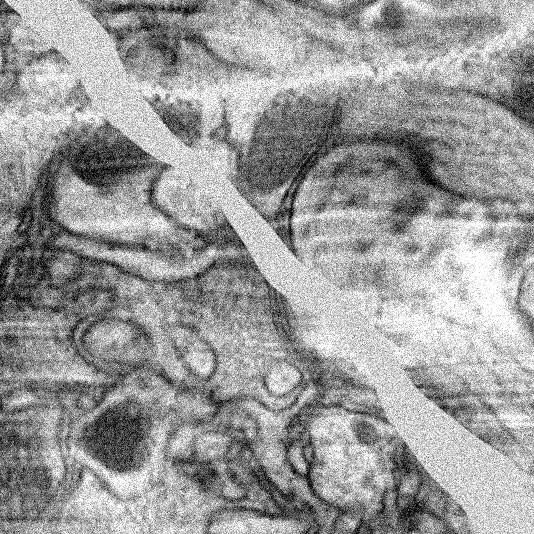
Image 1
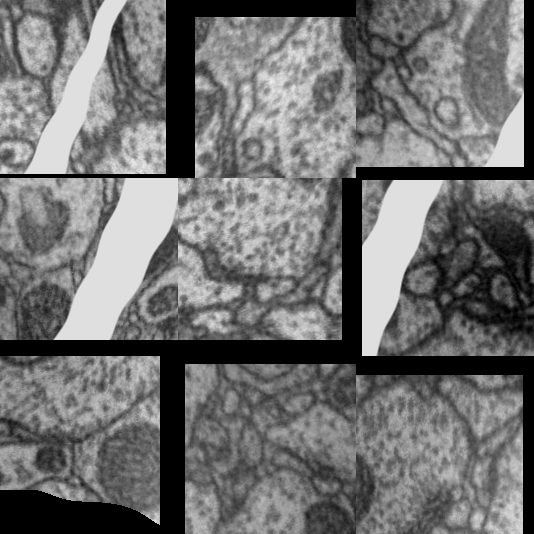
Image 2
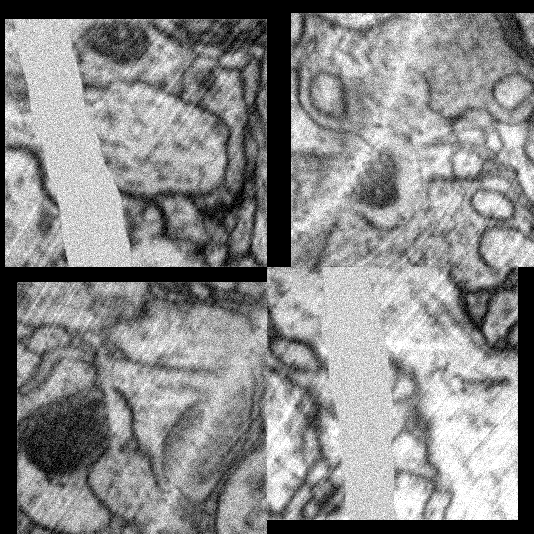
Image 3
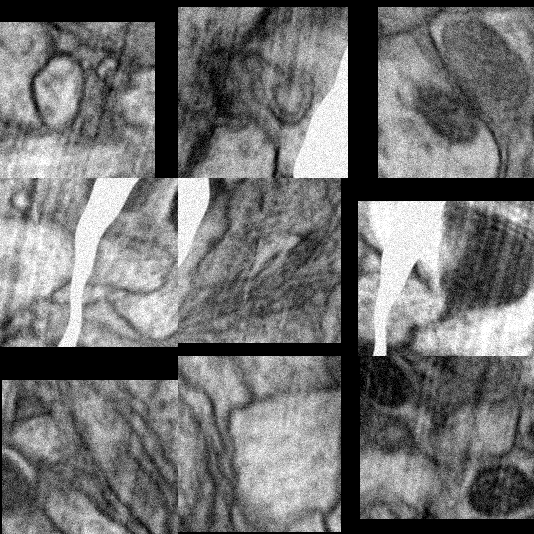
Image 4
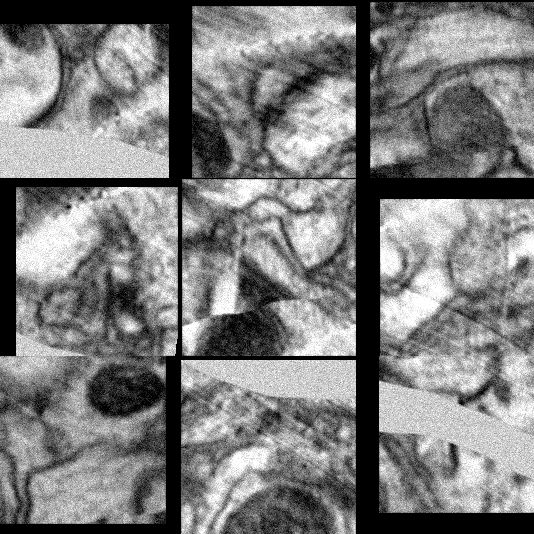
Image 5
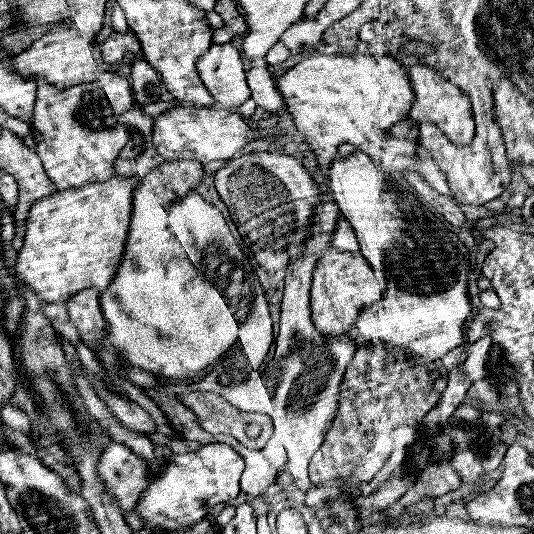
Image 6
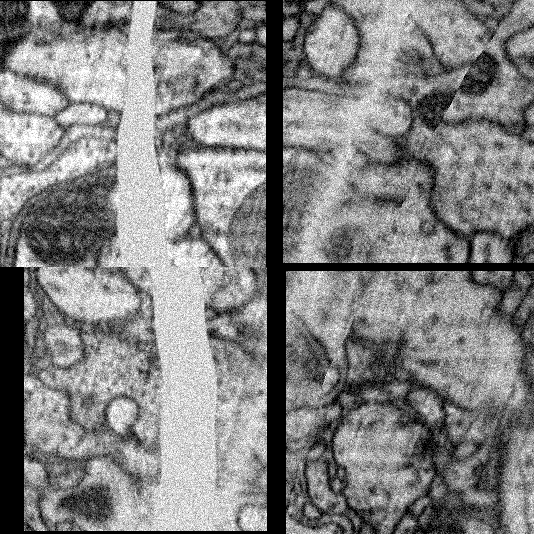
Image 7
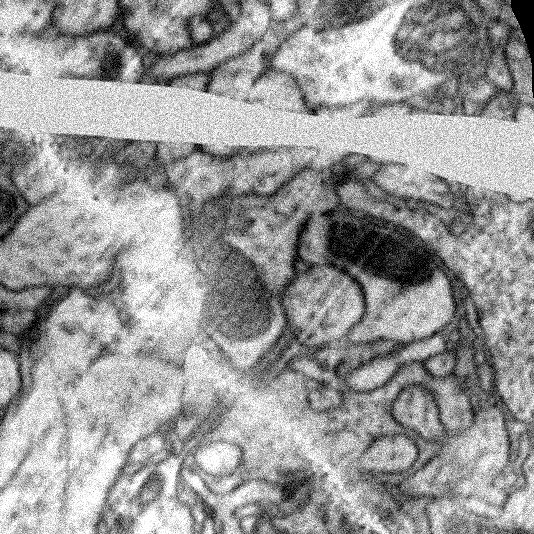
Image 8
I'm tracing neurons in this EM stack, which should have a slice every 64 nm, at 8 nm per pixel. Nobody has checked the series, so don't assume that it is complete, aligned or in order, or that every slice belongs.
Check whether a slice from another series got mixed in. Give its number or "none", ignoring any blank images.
2

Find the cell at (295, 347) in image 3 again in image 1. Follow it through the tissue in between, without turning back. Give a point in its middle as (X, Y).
(369, 398)

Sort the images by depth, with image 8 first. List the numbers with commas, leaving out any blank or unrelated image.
8, 1, 3, 7, 5, 4, 6

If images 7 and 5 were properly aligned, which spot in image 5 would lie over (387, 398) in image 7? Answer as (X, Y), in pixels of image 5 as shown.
(335, 70)

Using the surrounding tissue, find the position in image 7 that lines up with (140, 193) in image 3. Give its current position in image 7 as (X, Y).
(457, 225)

